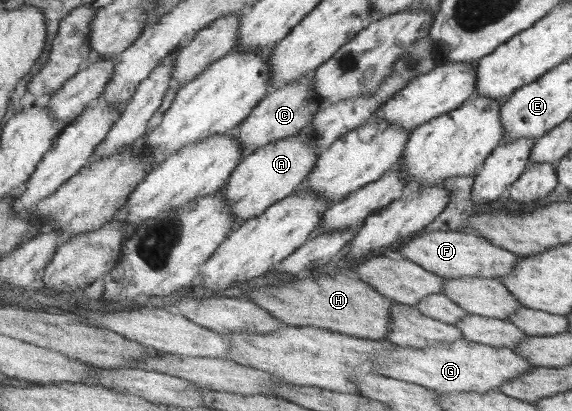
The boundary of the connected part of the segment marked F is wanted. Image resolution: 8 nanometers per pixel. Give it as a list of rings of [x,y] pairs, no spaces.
[[[435,231],[422,232],[399,244],[395,250],[405,259],[411,259],[419,263],[427,270],[447,279],[459,279],[462,277],[480,277],[487,279],[501,279],[511,275],[516,266],[522,260],[518,254],[510,250],[495,246],[486,238],[479,238],[476,234],[467,234],[461,231]]]

